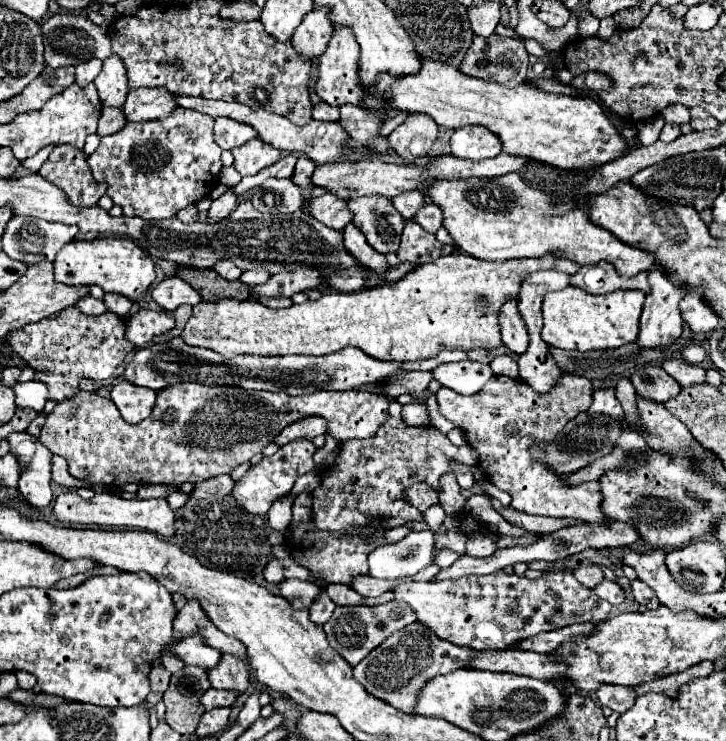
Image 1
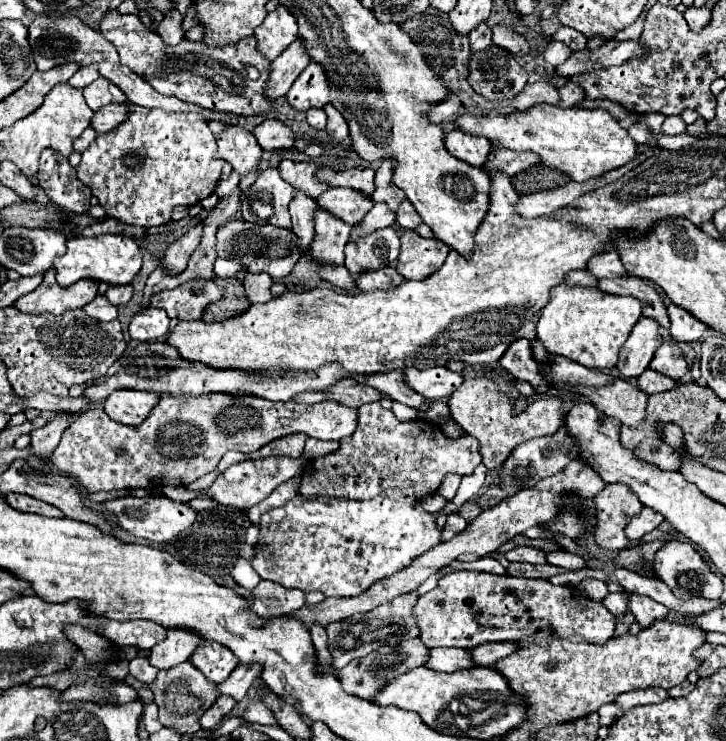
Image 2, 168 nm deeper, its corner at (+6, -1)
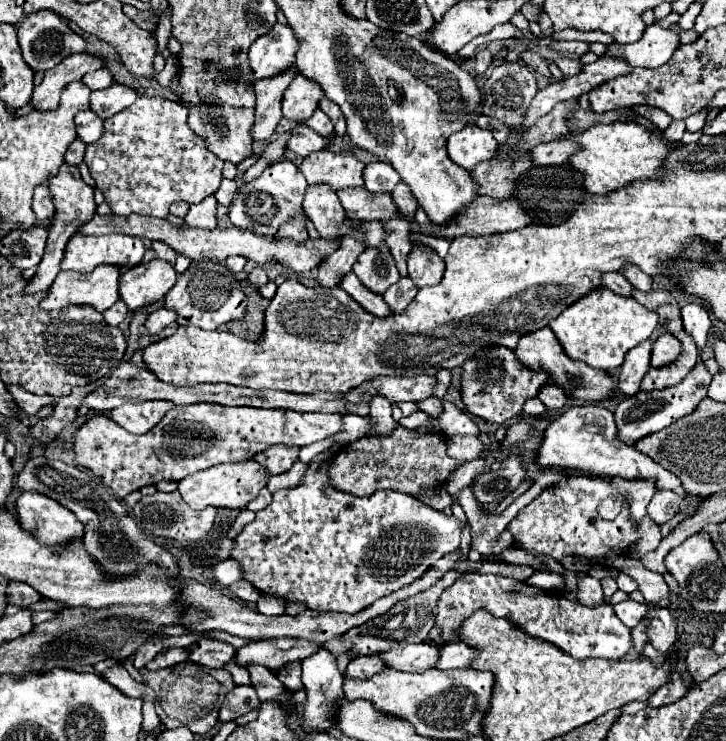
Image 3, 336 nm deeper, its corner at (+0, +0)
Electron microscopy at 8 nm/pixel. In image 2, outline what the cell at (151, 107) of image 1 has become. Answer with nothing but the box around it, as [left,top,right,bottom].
[91,103,129,135]

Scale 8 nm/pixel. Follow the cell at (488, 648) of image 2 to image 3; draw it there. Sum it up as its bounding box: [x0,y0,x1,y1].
[437,642,479,670]

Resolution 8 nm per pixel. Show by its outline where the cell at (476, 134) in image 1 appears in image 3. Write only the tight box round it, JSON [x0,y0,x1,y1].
[447,126,499,170]

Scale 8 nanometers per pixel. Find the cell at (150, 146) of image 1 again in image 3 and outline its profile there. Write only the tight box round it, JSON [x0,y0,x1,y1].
[85,96,223,218]

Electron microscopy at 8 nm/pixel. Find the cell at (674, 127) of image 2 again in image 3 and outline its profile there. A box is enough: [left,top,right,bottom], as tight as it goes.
[685,110,707,132]

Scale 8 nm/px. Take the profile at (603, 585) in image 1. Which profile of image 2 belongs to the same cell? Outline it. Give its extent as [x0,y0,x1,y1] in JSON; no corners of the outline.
[603,593,629,615]

